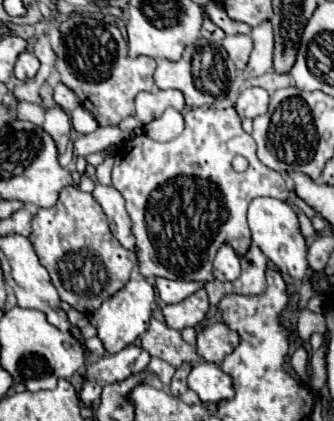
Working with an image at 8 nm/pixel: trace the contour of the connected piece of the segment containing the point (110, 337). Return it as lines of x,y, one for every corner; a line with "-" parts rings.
129,280
119,292
107,298
91,316
91,324
97,328
99,340
103,342
109,354
123,350
125,346
133,344
149,326
151,320
151,304
155,300
155,290
147,280

